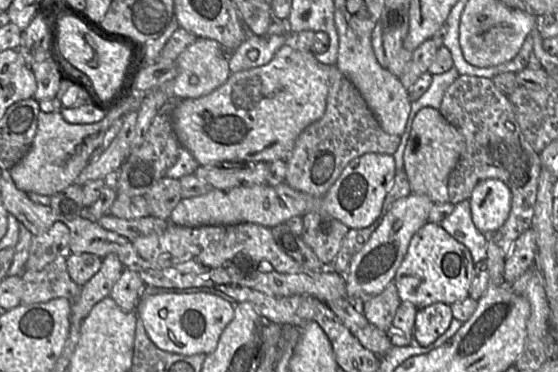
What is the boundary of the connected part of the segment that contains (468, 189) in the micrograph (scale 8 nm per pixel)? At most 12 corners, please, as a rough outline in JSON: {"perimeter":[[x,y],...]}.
{"perimeter":[[459,75],[439,111],[462,134],[449,202],[485,179],[511,191],[493,233],[507,257],[531,226],[542,168],[508,96]]}

